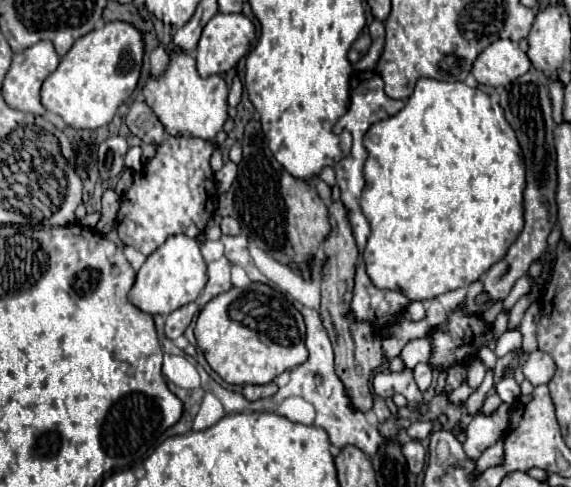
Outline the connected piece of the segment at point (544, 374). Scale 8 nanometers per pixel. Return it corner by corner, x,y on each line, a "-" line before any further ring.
535,351
531,355
525,357
525,363
523,363
523,375
525,379
529,379
533,385
543,385
543,383
549,383
551,377
555,373
555,363
553,359
543,353
543,351

